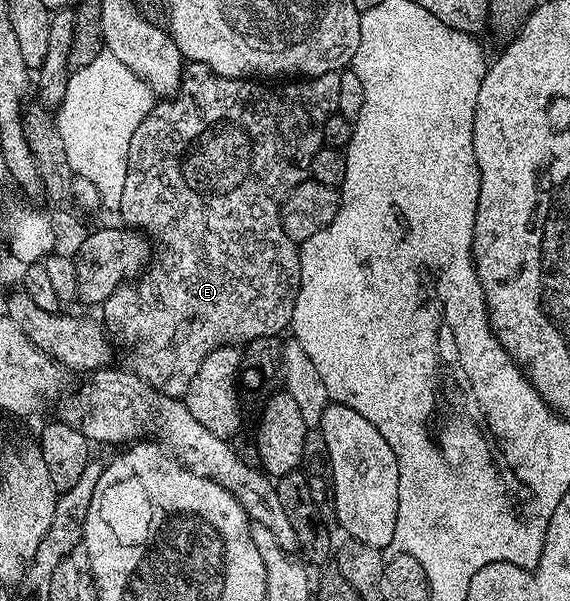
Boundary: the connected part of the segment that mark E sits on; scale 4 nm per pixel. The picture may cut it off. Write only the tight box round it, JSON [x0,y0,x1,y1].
[101,61,341,398]

